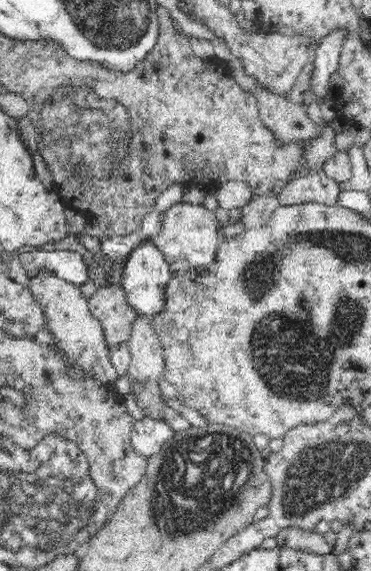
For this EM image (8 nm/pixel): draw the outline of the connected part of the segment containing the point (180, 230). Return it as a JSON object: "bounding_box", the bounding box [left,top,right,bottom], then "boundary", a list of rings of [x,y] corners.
{"bounding_box":[152,201,219,277],"boundary":[[[179,201],[163,215],[161,232],[152,243],[163,255],[173,277],[180,274],[201,273],[208,270],[216,261],[218,255],[219,224],[216,222],[213,210],[208,210],[199,204],[189,204]]]}

